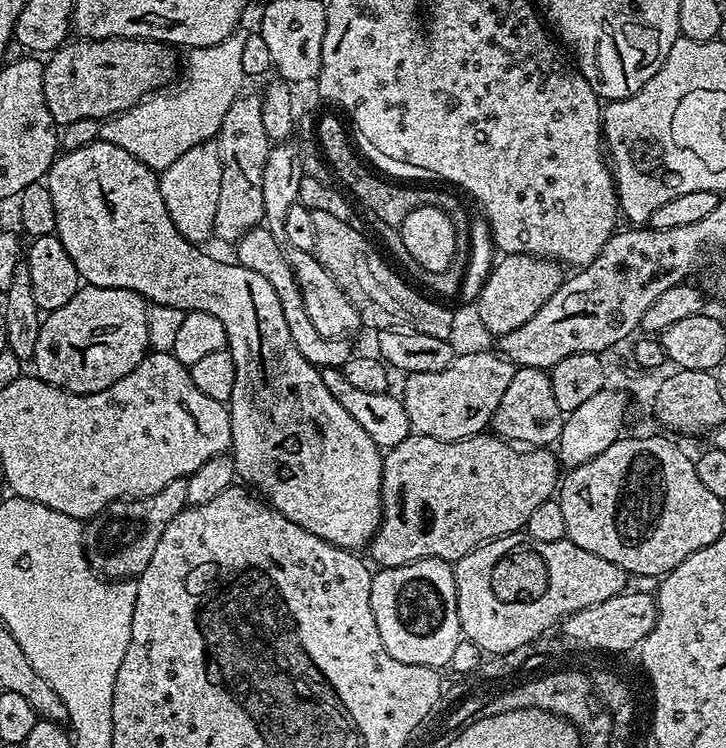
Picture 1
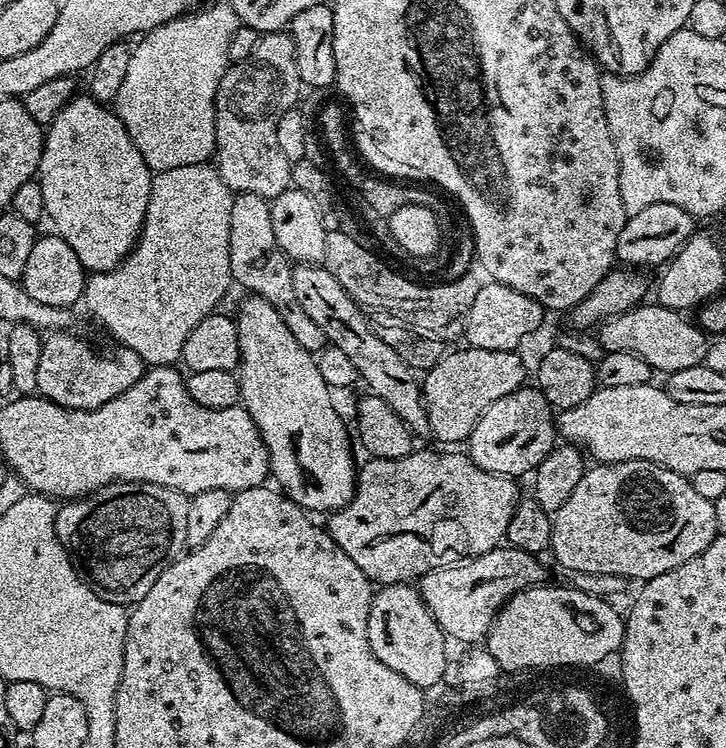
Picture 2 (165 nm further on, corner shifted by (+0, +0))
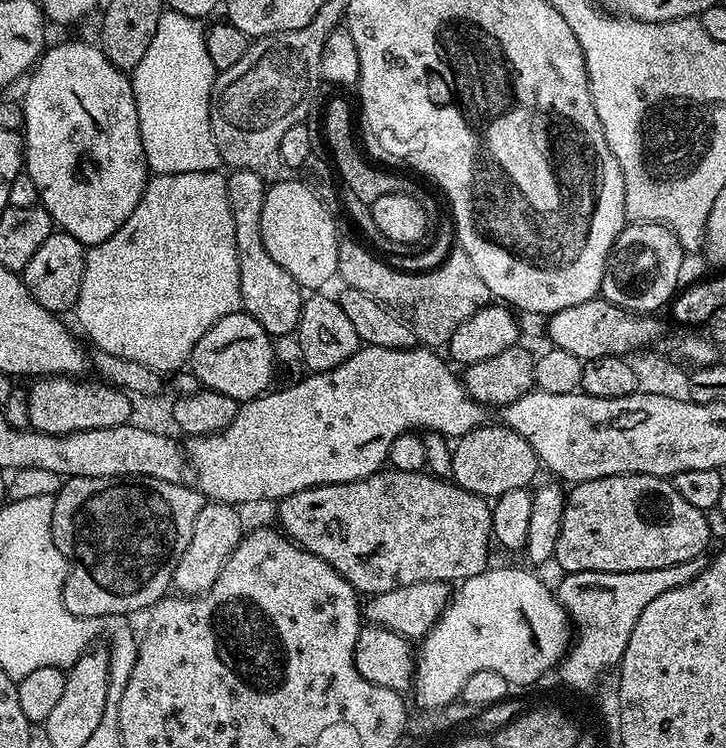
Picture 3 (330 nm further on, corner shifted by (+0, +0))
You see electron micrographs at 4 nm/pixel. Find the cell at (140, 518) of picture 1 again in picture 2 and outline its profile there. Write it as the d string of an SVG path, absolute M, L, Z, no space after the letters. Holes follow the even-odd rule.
M117 480L115 484L107 484L98 489L97 492L91 492L89 496L79 500L65 500L56 509L56 533L60 539L60 545L68 551L68 557L72 559L72 565L80 573L80 579L93 588L96 593L106 602L123 604L125 606L134 606L150 591L150 586L158 582L158 574L166 570L176 561L186 548L186 510L188 509L189 497L178 490L170 490L170 486L158 486L154 482L130 482L129 480Z

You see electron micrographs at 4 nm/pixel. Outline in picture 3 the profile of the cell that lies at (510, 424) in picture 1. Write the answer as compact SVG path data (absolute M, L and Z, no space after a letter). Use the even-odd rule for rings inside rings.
M485 422L455 441L452 451L451 479L462 490L470 490L485 498L506 494L506 490L528 488L536 476L538 461L530 442L502 422Z

